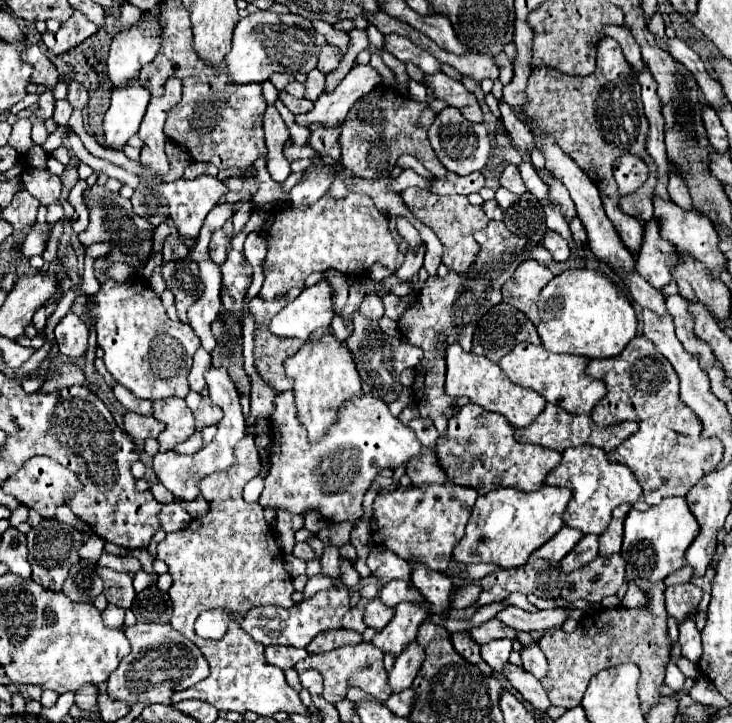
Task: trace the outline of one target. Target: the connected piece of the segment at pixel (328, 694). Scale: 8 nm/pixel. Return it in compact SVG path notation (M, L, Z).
M358 643L358 645L342 645L338 649L310 655L308 659L296 663L296 671L304 671L310 667L316 667L324 677L324 699L328 703L336 703L344 699L346 687L360 687L368 695L376 697L378 701L386 701L390 697L390 687L386 683L386 671L384 671L384 653L376 649L372 643Z

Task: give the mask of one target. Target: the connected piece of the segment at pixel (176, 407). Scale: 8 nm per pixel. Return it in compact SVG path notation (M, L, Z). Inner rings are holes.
M164 399L164 401L154 401L154 417L158 421L164 421L166 429L157 438L159 442L159 452L173 450L176 445L183 443L196 433L194 425L194 415L188 409L184 399Z

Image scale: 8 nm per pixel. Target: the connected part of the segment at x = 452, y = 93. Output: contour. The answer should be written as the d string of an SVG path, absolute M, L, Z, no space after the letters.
M434 73L424 77L424 85L434 89L436 99L442 99L452 107L458 107L468 121L482 121L482 111L480 105L476 103L476 97L468 93L462 83L450 79L444 73Z

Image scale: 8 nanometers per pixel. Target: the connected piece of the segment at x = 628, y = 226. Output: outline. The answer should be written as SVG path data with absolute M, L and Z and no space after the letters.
M602 195L604 201L604 209L608 219L614 223L620 239L624 241L624 245L630 249L630 253L638 253L644 241L644 227L640 221L636 221L634 217L628 217L626 213L620 211L616 197L606 197Z

